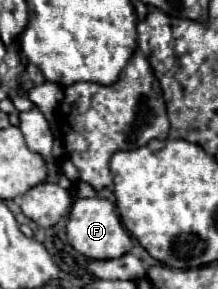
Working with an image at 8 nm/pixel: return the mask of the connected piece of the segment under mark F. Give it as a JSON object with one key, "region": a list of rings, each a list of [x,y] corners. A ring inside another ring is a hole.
{"region":[[[78,198],[70,210],[70,222],[66,226],[66,242],[74,252],[92,260],[112,260],[132,250],[132,236],[124,230],[116,216],[116,206],[106,198]]]}

